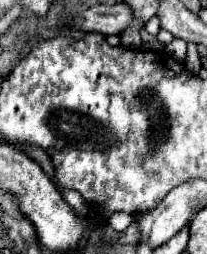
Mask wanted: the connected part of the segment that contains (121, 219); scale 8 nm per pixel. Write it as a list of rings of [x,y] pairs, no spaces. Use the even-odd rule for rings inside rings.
[[[115,212],[114,216],[110,216],[110,220],[108,220],[108,224],[114,228],[114,230],[118,230],[118,232],[122,232],[122,230],[126,230],[130,224],[132,224],[133,216],[130,214],[126,214],[124,212]]]

